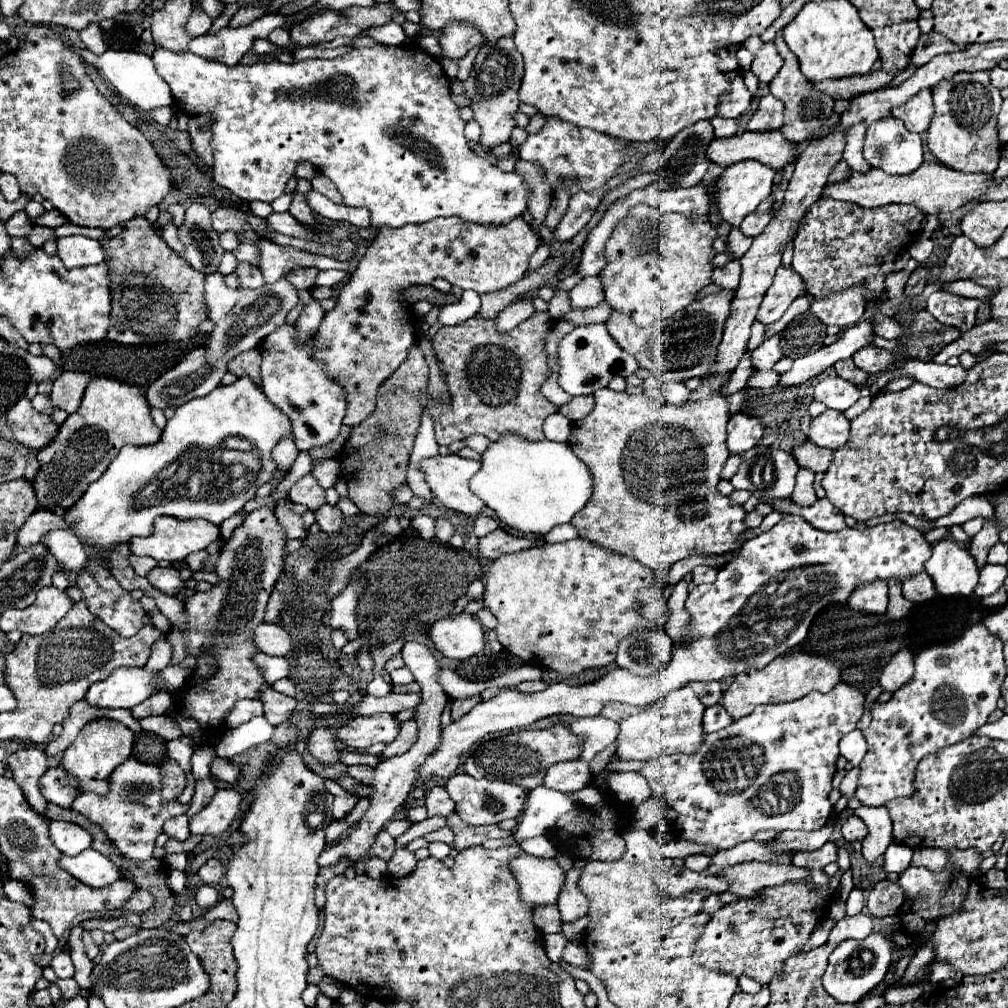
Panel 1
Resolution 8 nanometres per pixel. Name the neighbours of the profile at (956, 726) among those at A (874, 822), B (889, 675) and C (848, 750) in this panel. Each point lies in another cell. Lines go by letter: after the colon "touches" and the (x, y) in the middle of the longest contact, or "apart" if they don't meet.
A: touches (872, 806)
B: touches (912, 675)
C: touches (867, 746)

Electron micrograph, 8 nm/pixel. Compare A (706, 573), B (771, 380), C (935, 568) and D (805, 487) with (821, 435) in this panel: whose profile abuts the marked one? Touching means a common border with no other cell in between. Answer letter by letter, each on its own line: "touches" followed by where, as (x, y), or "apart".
A: apart
B: apart
C: apart
D: apart

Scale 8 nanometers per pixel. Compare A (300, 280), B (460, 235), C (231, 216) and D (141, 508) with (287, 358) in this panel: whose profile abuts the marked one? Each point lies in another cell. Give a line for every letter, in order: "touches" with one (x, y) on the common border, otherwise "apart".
A: apart
B: touches (332, 376)
C: apart
D: touches (278, 408)

